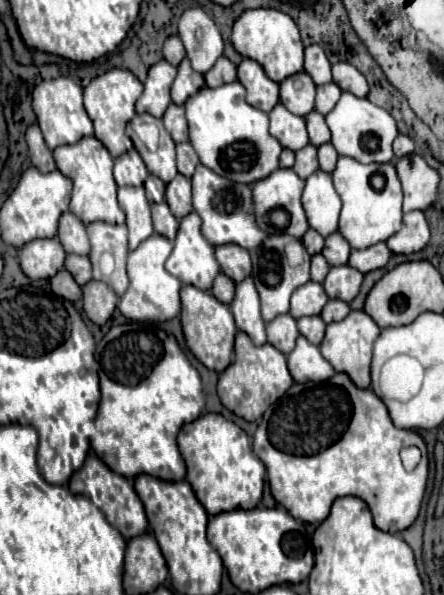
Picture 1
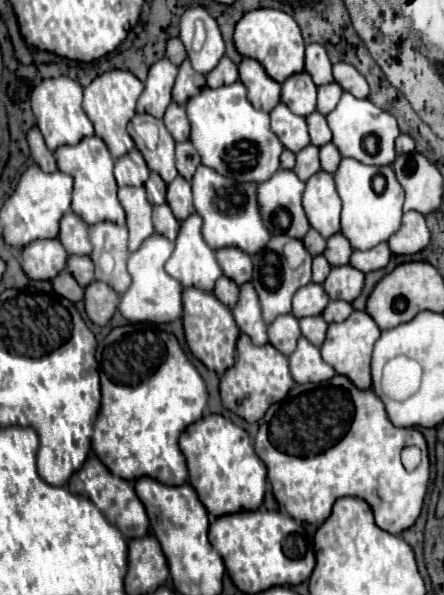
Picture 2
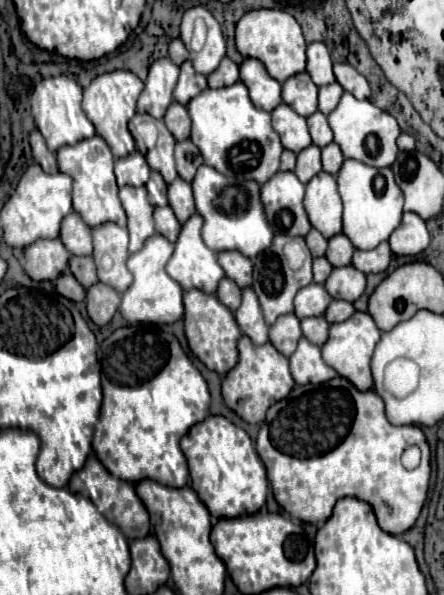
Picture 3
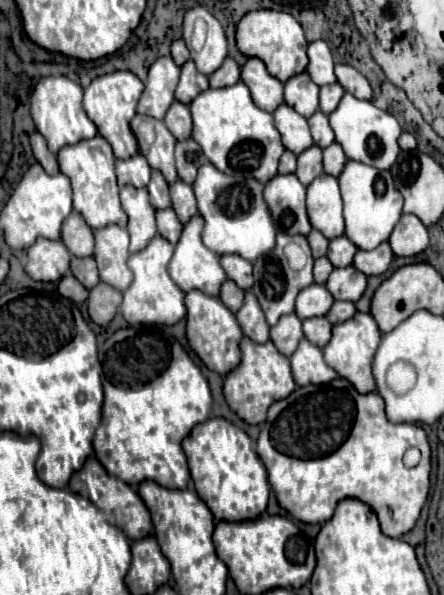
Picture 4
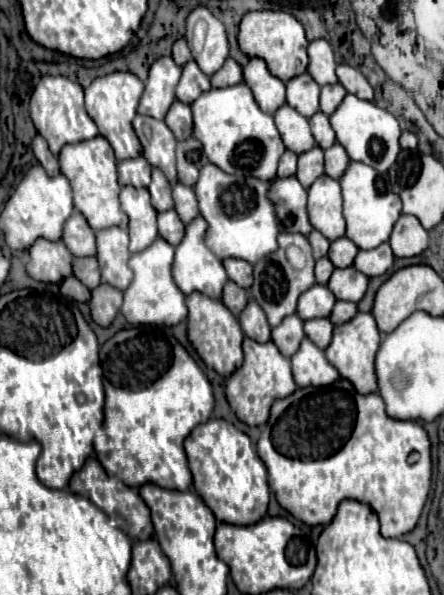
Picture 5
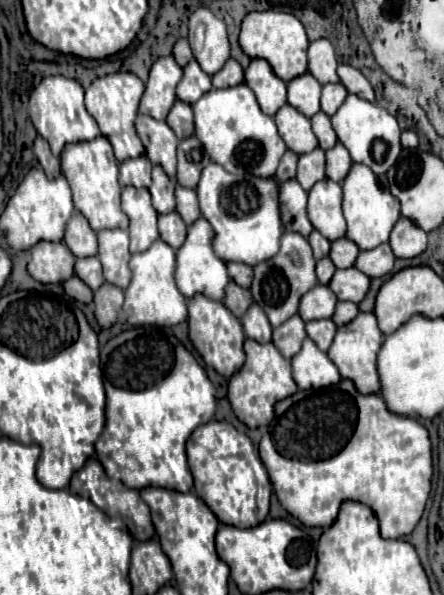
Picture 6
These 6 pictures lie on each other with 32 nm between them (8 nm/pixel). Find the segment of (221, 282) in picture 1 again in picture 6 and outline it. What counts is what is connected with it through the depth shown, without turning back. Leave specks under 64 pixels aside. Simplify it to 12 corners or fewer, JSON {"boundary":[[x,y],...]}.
{"boundary":[[230,282],[224,304],[242,318],[254,304],[250,290]]}

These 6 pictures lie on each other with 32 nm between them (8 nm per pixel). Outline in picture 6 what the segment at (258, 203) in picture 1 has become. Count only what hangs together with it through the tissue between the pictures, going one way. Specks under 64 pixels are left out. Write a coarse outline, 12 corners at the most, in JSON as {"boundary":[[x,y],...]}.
{"boundary":[[296,180],[280,184],[286,232],[310,236],[308,194]]}

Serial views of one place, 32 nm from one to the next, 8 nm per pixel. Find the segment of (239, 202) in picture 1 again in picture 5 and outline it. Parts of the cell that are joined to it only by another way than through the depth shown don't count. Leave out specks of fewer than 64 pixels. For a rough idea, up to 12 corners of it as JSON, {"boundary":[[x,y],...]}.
{"boundary":[[206,164],[208,248],[256,264],[278,248],[272,182]]}

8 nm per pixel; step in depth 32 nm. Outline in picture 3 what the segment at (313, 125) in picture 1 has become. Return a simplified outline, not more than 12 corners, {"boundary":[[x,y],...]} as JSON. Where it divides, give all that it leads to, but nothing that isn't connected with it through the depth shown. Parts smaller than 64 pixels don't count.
{"boundary":[[322,112],[308,118],[312,142],[320,148],[334,138]]}

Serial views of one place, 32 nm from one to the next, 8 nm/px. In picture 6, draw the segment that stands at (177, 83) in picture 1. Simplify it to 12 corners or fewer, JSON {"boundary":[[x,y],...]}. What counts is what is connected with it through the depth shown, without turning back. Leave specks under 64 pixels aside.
{"boundary":[[196,60],[184,68],[176,96],[194,104],[212,88]]}

